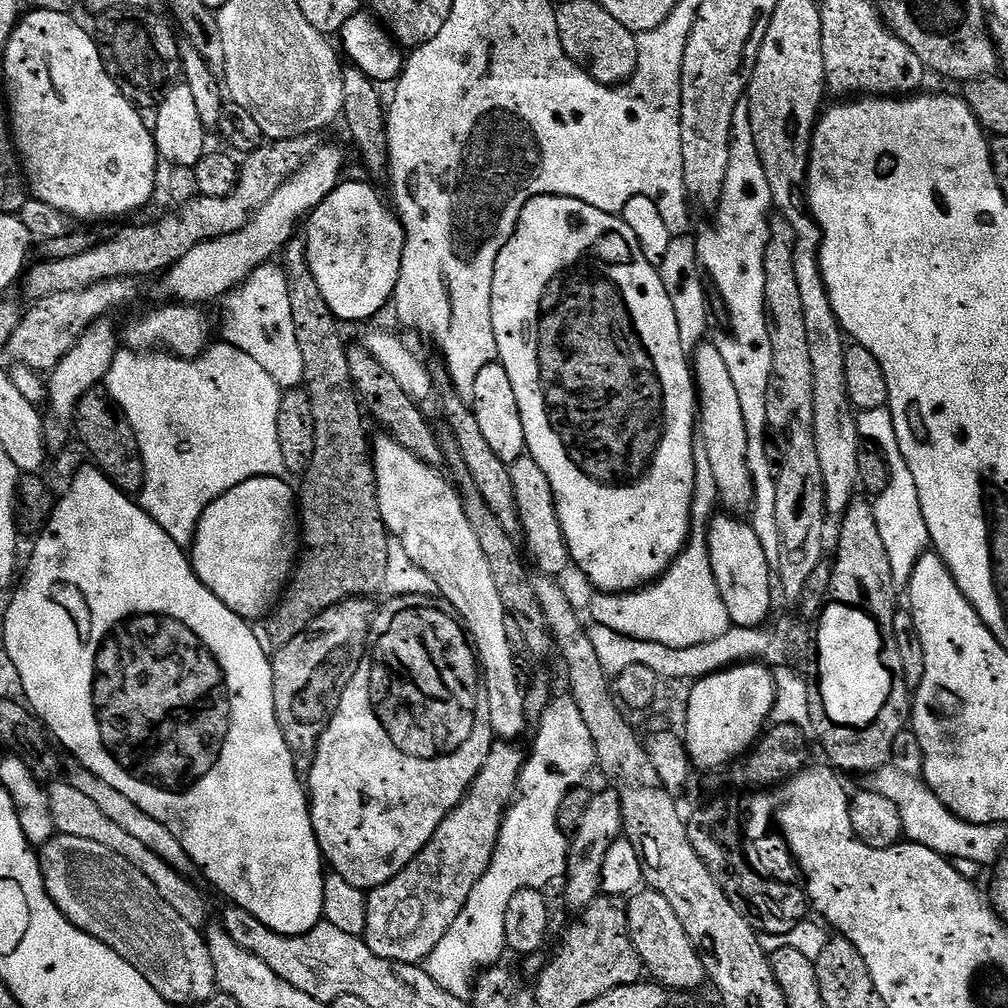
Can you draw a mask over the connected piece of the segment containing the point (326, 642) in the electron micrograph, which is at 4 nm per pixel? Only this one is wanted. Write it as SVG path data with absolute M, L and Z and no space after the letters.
M368 598L344 600L335 604L330 610L318 614L298 638L279 645L271 657L272 677L274 678L274 710L278 718L278 726L286 738L286 746L292 755L296 771L306 774L312 769L312 763L318 750L318 742L324 731L330 726L334 714L338 710L338 702L342 702L342 694L346 686L360 669L360 664L366 659L370 647L370 633L372 631L372 618L374 615L373 601Z

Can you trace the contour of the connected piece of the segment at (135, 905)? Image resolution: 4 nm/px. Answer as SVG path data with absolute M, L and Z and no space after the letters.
M59 834L42 845L38 855L44 885L54 906L58 906L64 917L78 926L78 930L98 938L98 942L110 946L119 956L126 958L126 962L130 962L130 966L134 966L134 970L138 970L138 974L142 974L142 978L146 978L146 982L150 982L150 986L154 986L154 990L158 990L169 1005L203 1006L210 997L217 995L214 962L201 929L190 926L190 922L186 922L186 918L182 918L182 914L178 914L178 910L174 910L174 906L170 906L170 902L158 894L154 882L150 882L150 878L146 878L138 866L126 862L122 854L106 850L106 846L99 842L90 842L90 838Z

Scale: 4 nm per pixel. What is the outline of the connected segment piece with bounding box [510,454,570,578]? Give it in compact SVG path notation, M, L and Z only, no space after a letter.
M527 454L510 465L510 478L514 482L514 498L518 498L522 538L523 541L525 539L528 542L526 550L530 555L531 563L533 565L536 563L540 567L537 569L543 575L553 578L563 577L563 572L570 568L570 557L550 480L543 473L542 466L538 466L538 462L534 462L534 458Z

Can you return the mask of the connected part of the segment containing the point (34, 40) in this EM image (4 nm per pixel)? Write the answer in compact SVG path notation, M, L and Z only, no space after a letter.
M46 9L34 10L28 16L25 15L16 25L8 45L3 48L4 56L4 80L8 83L8 115L10 117L10 131L16 146L24 174L28 182L31 195L35 199L46 202L46 206L54 206L62 214L66 214L73 221L76 220L116 220L119 216L128 216L139 208L153 203L155 194L155 176L158 163L156 151L156 138L151 127L144 125L141 109L133 104L120 88L110 78L106 70L103 58L100 57L100 48L96 45L93 33L88 33L78 21L75 15L69 13L56 13Z

